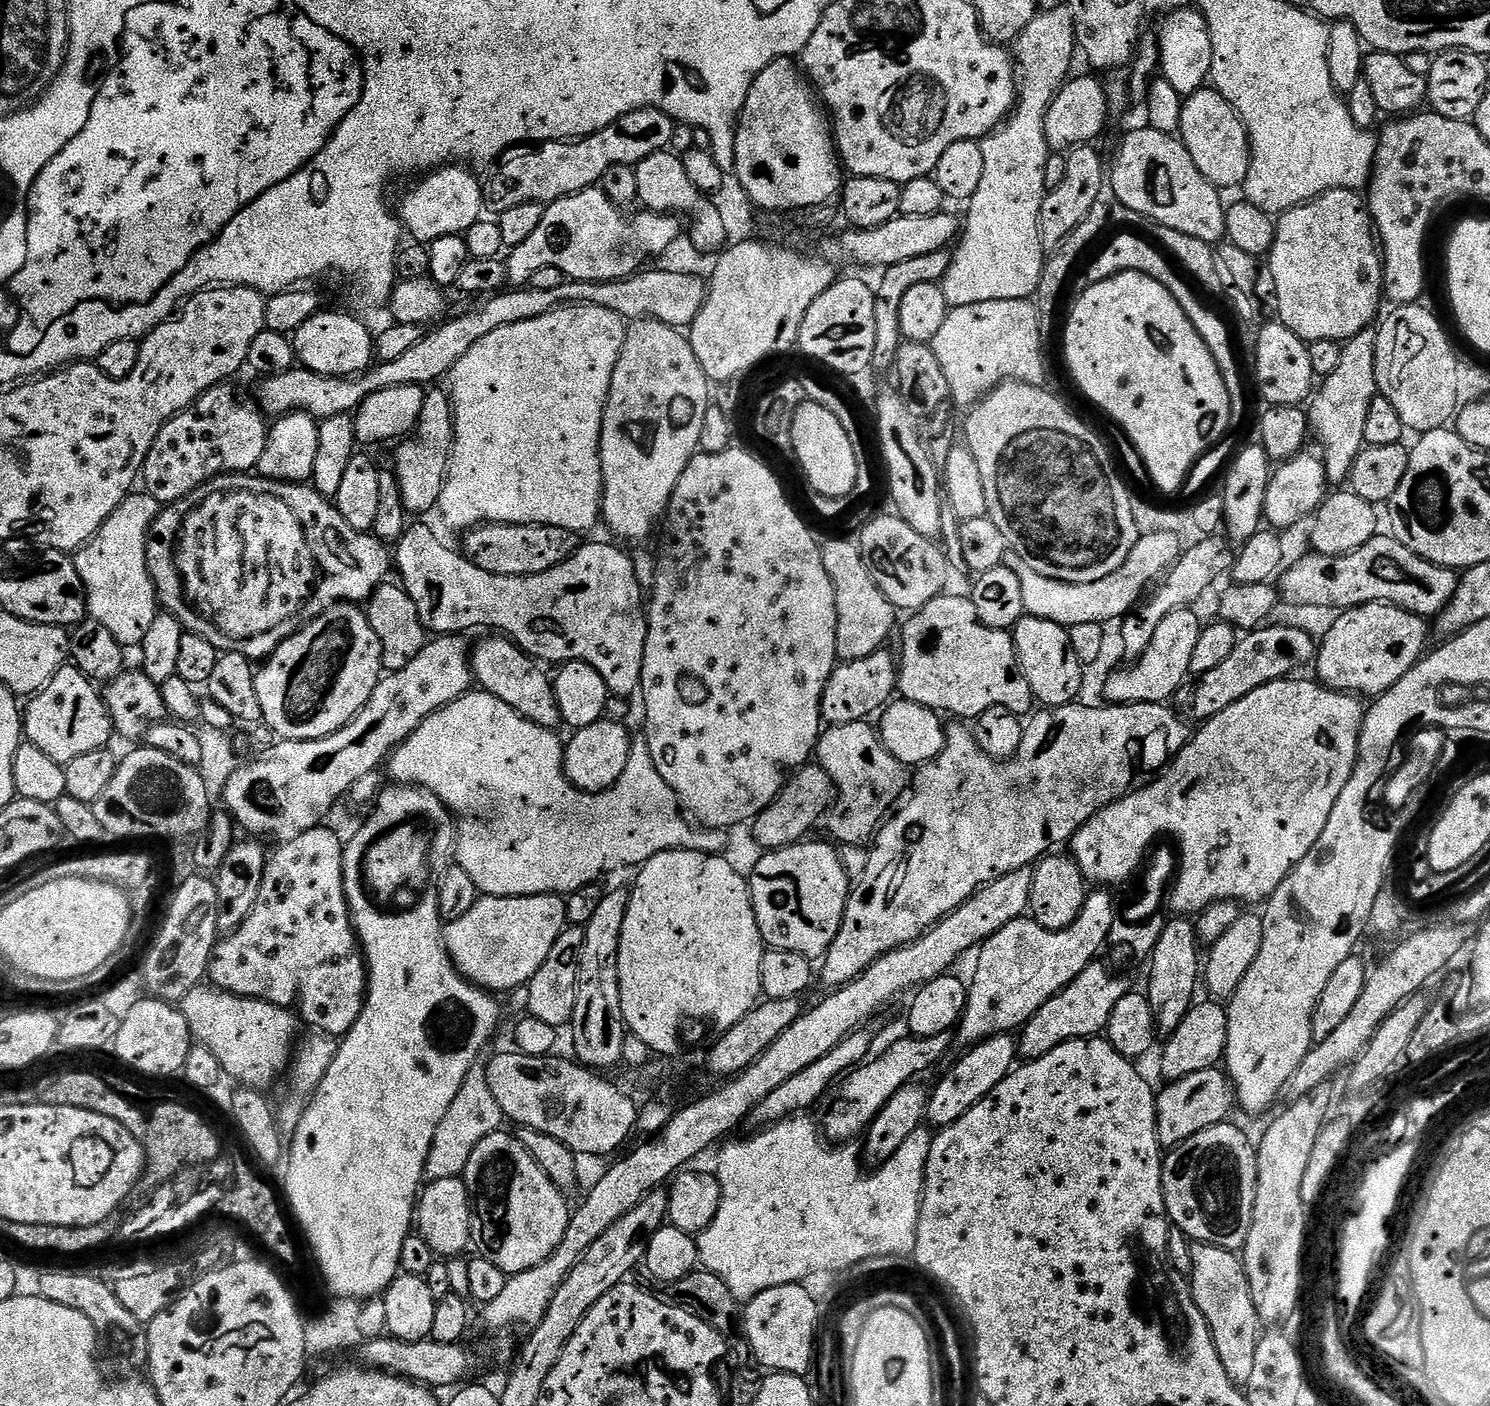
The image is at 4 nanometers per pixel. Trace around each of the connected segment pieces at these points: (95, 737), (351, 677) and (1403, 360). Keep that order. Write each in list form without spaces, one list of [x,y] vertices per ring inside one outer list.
[[[75,666],[59,668],[54,674],[54,678],[50,678],[47,686],[35,693],[27,704],[22,712],[23,735],[26,737],[27,743],[38,746],[38,750],[50,754],[50,758],[54,758],[54,762],[62,765],[69,764],[82,754],[90,754],[90,750],[109,747],[108,739],[113,739],[112,719],[108,713],[108,707],[104,705],[101,689],[87,676],[83,676]]]
[[[352,602],[335,604],[332,608],[326,609],[321,616],[311,617],[305,624],[308,625],[305,628],[298,629],[293,636],[291,634],[285,635],[284,641],[277,648],[271,649],[270,655],[272,657],[261,668],[259,665],[256,672],[256,689],[258,690],[258,702],[262,702],[263,723],[265,725],[269,724],[277,732],[277,737],[280,740],[317,740],[342,730],[364,709],[366,702],[370,702],[370,694],[374,694],[374,690],[378,686],[378,682],[381,680],[384,672],[382,642],[378,642],[378,634],[374,634],[374,630],[368,621],[367,611],[363,607],[357,606]]]
[[[1417,302],[1415,304],[1404,304],[1397,305],[1393,307],[1392,312],[1385,318],[1382,326],[1379,325],[1376,334],[1375,342],[1375,378],[1377,391],[1384,397],[1387,401],[1394,406],[1394,410],[1398,413],[1398,418],[1402,419],[1404,427],[1407,431],[1416,432],[1415,434],[1423,434],[1429,432],[1430,430],[1440,429],[1447,427],[1455,417],[1460,401],[1458,402],[1458,396],[1460,394],[1460,388],[1462,392],[1462,368],[1461,365],[1458,366],[1458,358],[1454,352],[1454,348],[1441,324],[1441,322],[1424,306],[1423,303]]]

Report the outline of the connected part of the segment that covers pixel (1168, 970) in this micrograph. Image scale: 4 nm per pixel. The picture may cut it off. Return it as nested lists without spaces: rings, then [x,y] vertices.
[[[1172,918],[1165,923],[1162,934],[1159,935],[1159,940],[1155,944],[1155,948],[1152,951],[1148,959],[1148,967],[1150,966],[1150,972],[1148,974],[1148,988],[1145,987],[1144,993],[1150,1002],[1150,1010],[1154,1015],[1154,1022],[1157,1035],[1161,1039],[1168,1039],[1176,1031],[1182,1019],[1192,1008],[1195,1003],[1196,986],[1198,984],[1198,972],[1202,970],[1202,956],[1199,956],[1198,950],[1200,950],[1199,936],[1196,933],[1195,925],[1193,921],[1188,918]]]

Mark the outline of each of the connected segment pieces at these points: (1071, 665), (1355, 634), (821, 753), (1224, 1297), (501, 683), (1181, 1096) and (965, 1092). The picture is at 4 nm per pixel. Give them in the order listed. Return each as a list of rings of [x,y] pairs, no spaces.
[[[1025,614],[1012,632],[1012,641],[1016,644],[1016,657],[1022,674],[1026,682],[1030,682],[1033,697],[1043,707],[1066,706],[1079,697],[1085,665],[1070,646],[1067,627]]]
[[[1363,604],[1357,608],[1346,608],[1342,618],[1319,641],[1314,661],[1315,679],[1336,692],[1350,692],[1361,698],[1380,696],[1393,688],[1425,655],[1429,647],[1428,628],[1430,632],[1430,624],[1425,617],[1415,616],[1396,604]]]
[[[859,720],[825,727],[814,753],[820,767],[830,774],[836,787],[826,825],[832,831],[831,839],[841,840],[844,844],[867,845],[910,788],[909,769],[886,750],[879,731],[870,725],[868,720]]]
[[[1193,1243],[1190,1287],[1198,1310],[1202,1310],[1210,1326],[1226,1374],[1230,1374],[1237,1386],[1246,1386],[1254,1371],[1254,1354],[1262,1335],[1262,1321],[1252,1301],[1243,1259],[1237,1253],[1212,1244]]]
[[[500,634],[489,636],[492,637],[482,641],[477,648],[475,645],[470,652],[470,663],[475,683],[483,691],[494,694],[494,698],[502,698],[502,702],[506,702],[506,706],[510,706],[530,722],[543,728],[559,729],[562,721],[558,710],[558,698],[552,689],[553,677],[547,676],[540,669],[543,667],[532,657],[527,656],[511,640]]]
[[[1219,1067],[1198,1070],[1198,1074],[1186,1074],[1186,1078],[1178,1078],[1163,1085],[1156,1097],[1156,1129],[1158,1130],[1158,1142],[1161,1149],[1171,1150],[1186,1142],[1186,1138],[1194,1138],[1202,1130],[1206,1130],[1215,1124],[1223,1124],[1229,1119],[1232,1108],[1237,1107],[1236,1090],[1232,1087],[1232,1081],[1228,1078],[1227,1071]]]
[[[1004,1033],[980,1041],[965,1052],[967,1053],[951,1066],[940,1082],[933,1085],[929,1093],[925,1119],[935,1129],[952,1125],[978,1101],[984,1100],[1002,1078],[1008,1076],[1018,1058],[1018,1044],[1013,1035]]]

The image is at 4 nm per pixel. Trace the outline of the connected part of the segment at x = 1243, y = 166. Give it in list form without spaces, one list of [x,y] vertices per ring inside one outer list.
[[[1202,87],[1185,99],[1178,138],[1186,146],[1190,158],[1194,158],[1194,166],[1202,170],[1202,178],[1221,190],[1239,189],[1243,185],[1252,161],[1252,143],[1234,106],[1230,106],[1215,88]]]

